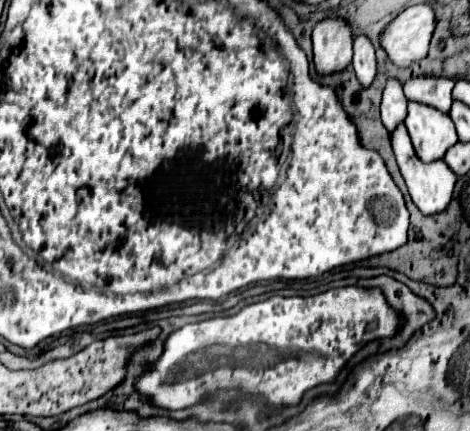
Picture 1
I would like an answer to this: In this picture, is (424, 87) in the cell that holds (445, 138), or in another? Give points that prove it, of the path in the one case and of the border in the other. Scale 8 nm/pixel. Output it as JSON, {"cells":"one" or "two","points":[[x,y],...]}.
{"cells":"two","points":[[409,101],[417,102],[421,105],[431,106],[433,109],[439,110],[441,113],[450,115]]}

